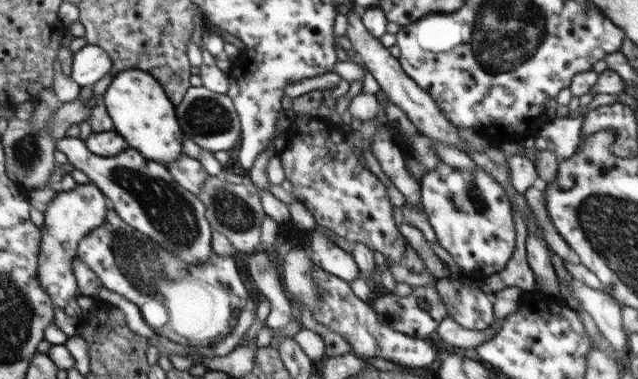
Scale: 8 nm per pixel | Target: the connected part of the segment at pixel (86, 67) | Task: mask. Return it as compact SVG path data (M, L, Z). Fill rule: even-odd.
M87 43L81 50L74 53L72 61L73 78L80 87L93 86L107 73L113 72L113 57L102 47Z

